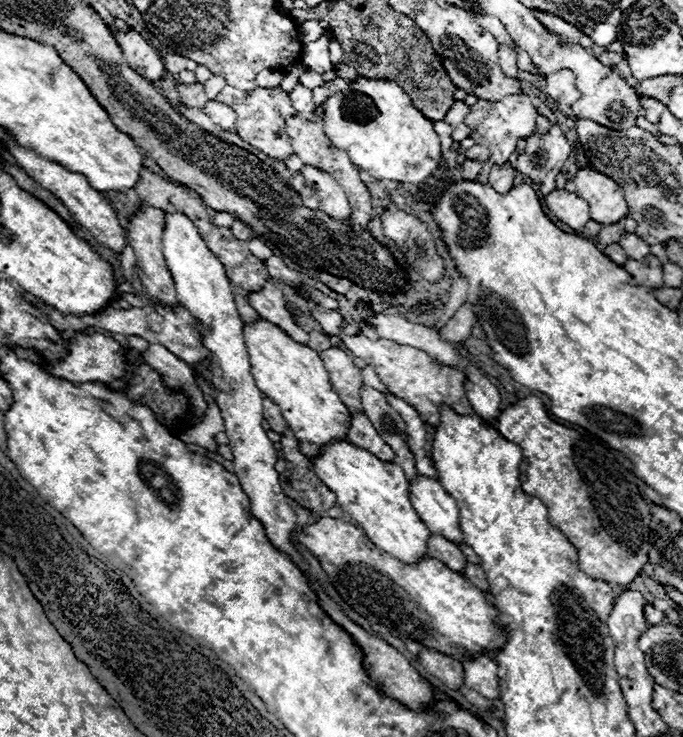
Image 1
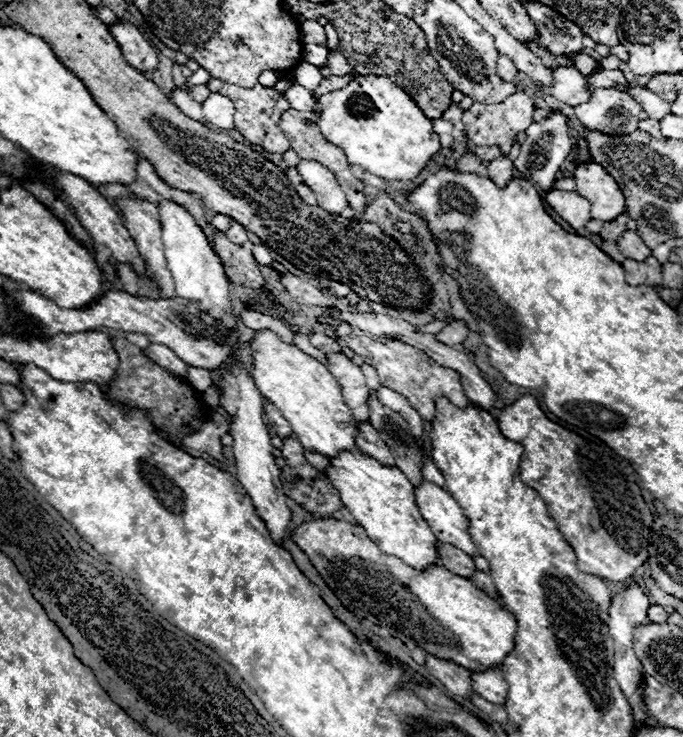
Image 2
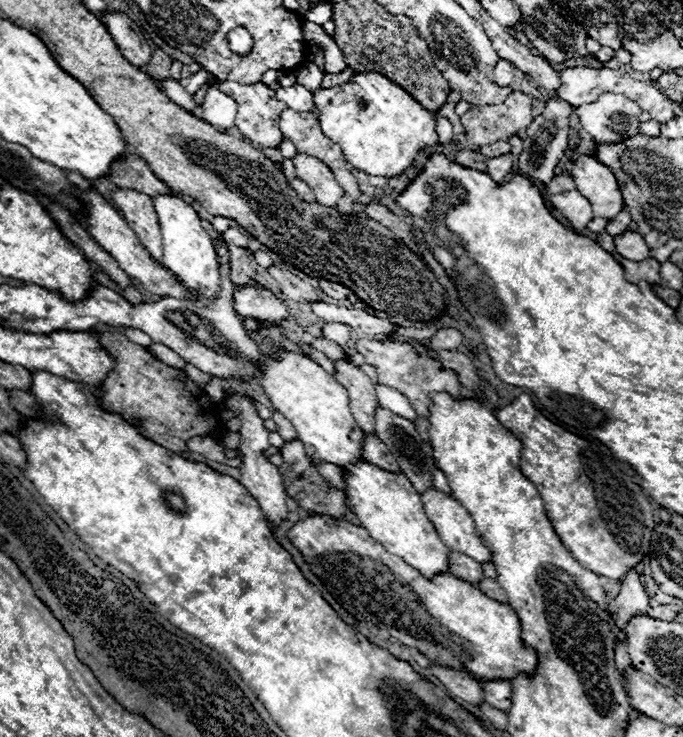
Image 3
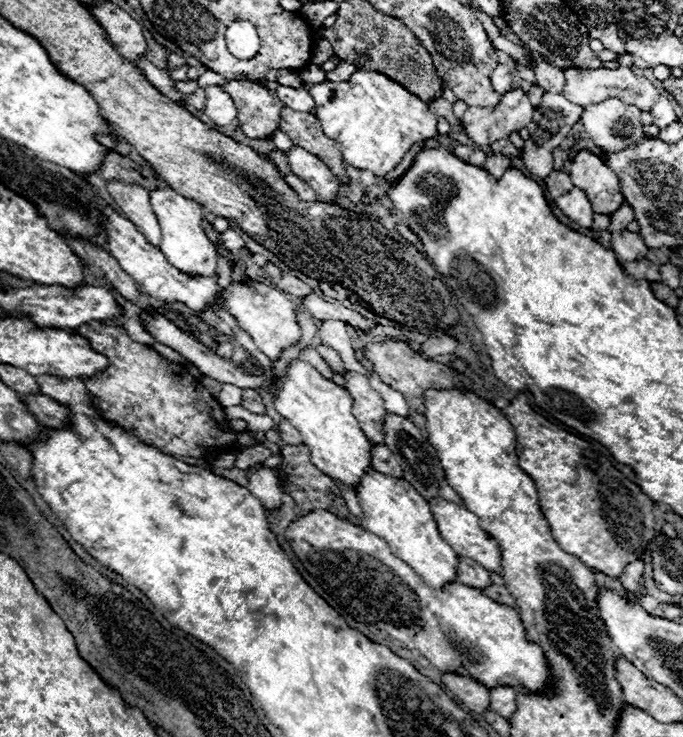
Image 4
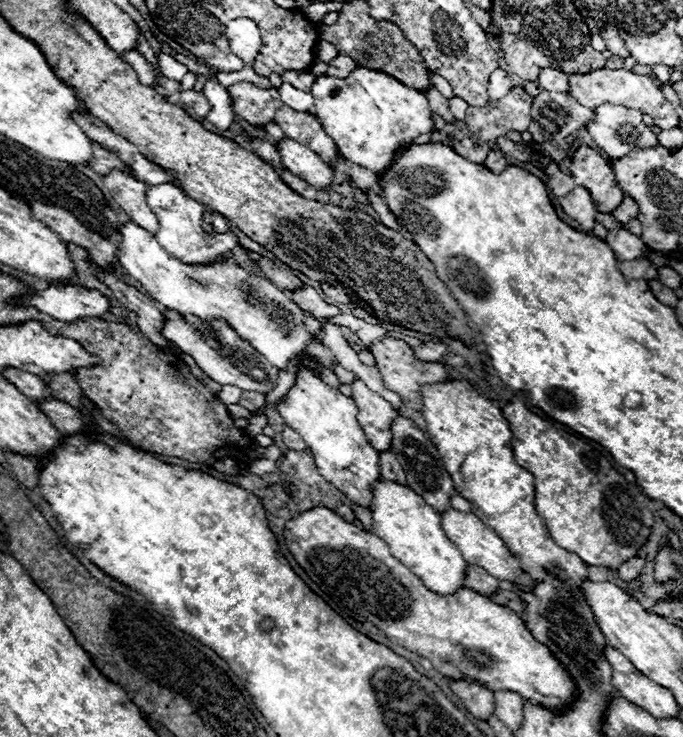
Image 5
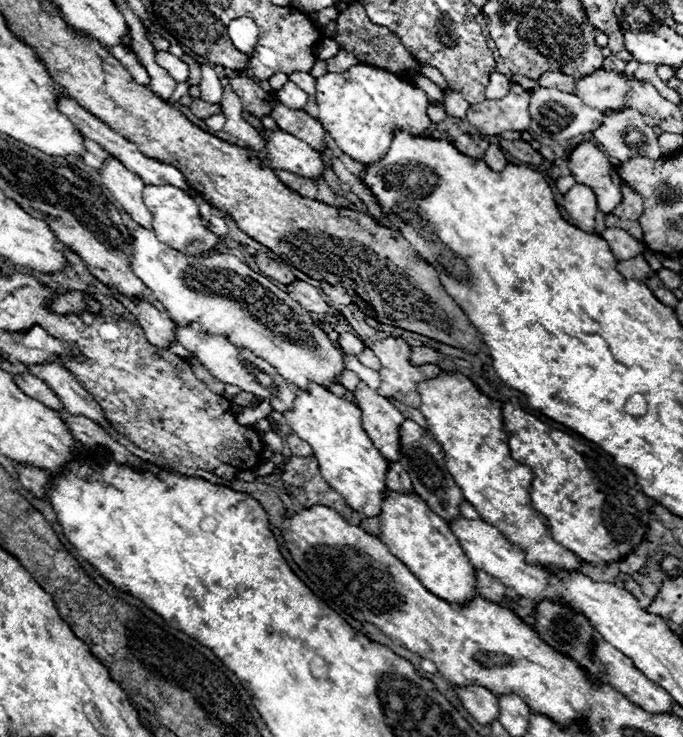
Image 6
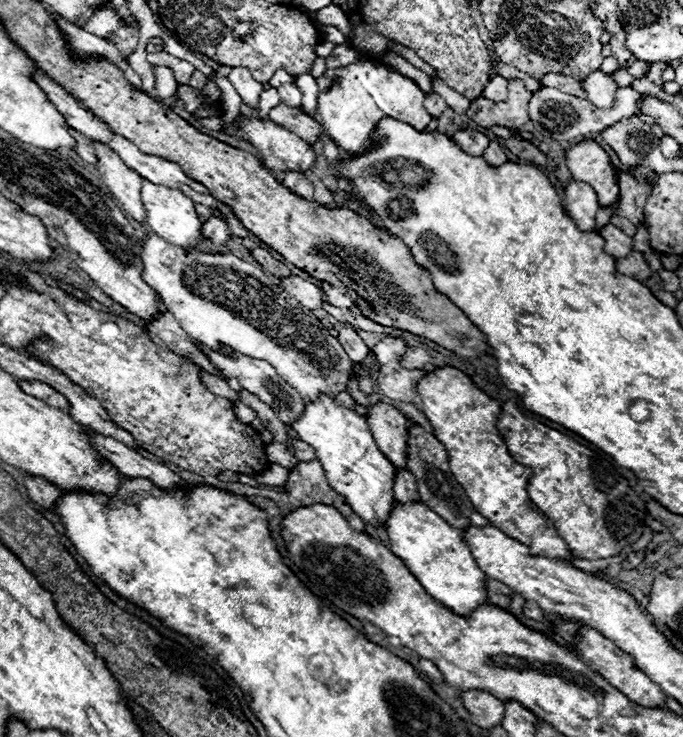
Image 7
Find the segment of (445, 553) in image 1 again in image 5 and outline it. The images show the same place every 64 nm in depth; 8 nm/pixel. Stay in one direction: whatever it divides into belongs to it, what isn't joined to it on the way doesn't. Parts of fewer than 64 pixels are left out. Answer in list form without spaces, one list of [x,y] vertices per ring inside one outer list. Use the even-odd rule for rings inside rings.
[[[468,564],[468,578],[466,578],[466,586],[472,588],[474,592],[480,592],[484,596],[492,596],[498,592],[500,582],[490,576],[484,568],[476,566],[476,564]]]

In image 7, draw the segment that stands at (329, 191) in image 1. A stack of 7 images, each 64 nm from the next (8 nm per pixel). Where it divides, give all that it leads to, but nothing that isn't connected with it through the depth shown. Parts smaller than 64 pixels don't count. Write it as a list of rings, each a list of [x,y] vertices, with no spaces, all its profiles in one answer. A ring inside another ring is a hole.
[[[240,114],[234,124],[230,124],[230,126],[222,124],[222,132],[228,134],[228,136],[232,136],[232,138],[250,142],[254,148],[258,148],[258,152],[262,154],[264,164],[268,164],[270,170],[278,172],[278,168],[294,168],[294,172],[304,172],[304,170],[310,170],[310,166],[314,164],[314,152],[312,152],[310,144],[306,140],[298,138],[296,134],[292,134],[290,130],[278,126],[272,120],[248,118],[248,116]]]

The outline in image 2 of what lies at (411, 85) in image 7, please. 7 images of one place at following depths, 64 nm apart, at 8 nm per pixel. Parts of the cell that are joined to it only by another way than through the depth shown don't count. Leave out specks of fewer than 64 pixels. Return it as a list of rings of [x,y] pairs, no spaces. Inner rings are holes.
[[[354,76],[346,88],[322,94],[316,98],[316,102],[322,108],[318,110],[318,118],[320,130],[326,136],[326,140],[338,144],[338,148],[344,150],[352,166],[362,166],[362,170],[378,178],[412,180],[420,174],[426,162],[440,150],[438,134],[434,134],[432,130],[432,118],[428,118],[402,88],[398,88],[392,80],[386,80],[386,76]]]

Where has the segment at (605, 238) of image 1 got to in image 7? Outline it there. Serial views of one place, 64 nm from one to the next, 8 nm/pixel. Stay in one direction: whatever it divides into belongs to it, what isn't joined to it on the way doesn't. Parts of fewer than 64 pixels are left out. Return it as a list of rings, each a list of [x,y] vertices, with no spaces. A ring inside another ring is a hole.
[[[630,172],[618,176],[620,186],[620,206],[618,216],[628,218],[632,224],[640,224],[644,218],[644,204],[652,192],[652,186],[640,178],[634,178]]]

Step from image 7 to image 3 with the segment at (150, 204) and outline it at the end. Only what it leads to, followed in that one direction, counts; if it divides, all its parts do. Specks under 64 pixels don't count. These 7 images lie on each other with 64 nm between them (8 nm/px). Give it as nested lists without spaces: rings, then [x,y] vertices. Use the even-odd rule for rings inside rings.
[[[160,194],[152,198],[160,230],[162,230],[162,250],[164,250],[164,264],[170,266],[170,270],[182,278],[186,288],[202,288],[204,298],[212,298],[218,294],[220,288],[220,274],[218,274],[218,256],[212,248],[212,242],[204,228],[200,226],[200,216],[192,208],[192,204],[186,204],[176,194]],[[228,228],[226,234],[222,234],[222,238],[224,238],[226,244],[240,246],[240,248],[246,248],[246,244],[248,244],[248,240],[244,238],[244,234],[242,234],[238,228]]]

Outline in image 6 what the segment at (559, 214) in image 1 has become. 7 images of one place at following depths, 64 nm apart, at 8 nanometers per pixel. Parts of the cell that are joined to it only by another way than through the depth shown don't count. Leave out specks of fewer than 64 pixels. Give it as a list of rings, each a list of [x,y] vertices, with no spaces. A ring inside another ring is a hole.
[[[574,184],[562,196],[562,206],[580,230],[594,232],[594,214],[598,212],[598,204],[596,194],[588,186]]]

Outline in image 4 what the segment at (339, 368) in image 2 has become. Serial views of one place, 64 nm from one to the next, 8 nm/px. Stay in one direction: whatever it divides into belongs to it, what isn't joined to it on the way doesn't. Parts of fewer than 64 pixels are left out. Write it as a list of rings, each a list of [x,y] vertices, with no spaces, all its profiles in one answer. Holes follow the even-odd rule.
[[[356,372],[346,374],[346,388],[354,398],[354,416],[360,422],[360,428],[364,430],[368,440],[372,444],[384,444],[382,426],[388,412],[384,408],[384,400],[380,398],[380,394],[374,392],[368,380]]]

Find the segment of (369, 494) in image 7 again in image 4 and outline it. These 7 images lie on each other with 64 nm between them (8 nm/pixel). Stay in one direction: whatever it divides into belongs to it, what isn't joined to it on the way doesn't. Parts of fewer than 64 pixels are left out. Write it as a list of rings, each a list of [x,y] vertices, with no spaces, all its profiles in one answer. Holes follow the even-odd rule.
[[[294,360],[288,368],[280,394],[274,396],[274,404],[276,412],[302,434],[302,442],[310,448],[312,464],[334,482],[356,488],[366,470],[372,468],[372,444],[352,414],[352,398],[348,392],[322,378],[322,374],[316,372],[308,362]]]

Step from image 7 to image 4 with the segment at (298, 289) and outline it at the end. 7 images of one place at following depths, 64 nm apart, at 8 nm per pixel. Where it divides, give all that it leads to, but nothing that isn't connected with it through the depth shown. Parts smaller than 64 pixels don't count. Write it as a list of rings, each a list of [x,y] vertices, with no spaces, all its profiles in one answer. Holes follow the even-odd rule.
[[[310,292],[306,296],[300,298],[302,306],[318,320],[342,320],[342,322],[350,322],[352,326],[356,328],[368,328],[368,326],[374,326],[374,322],[366,320],[364,316],[360,316],[358,312],[354,310],[348,310],[344,308],[342,304],[330,304],[330,302],[324,302],[318,294]]]

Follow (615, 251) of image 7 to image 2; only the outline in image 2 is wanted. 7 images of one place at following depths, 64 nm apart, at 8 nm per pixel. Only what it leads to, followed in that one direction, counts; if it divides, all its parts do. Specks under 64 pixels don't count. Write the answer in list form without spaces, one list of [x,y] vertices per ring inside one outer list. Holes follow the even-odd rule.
[[[626,230],[618,240],[616,240],[620,252],[626,256],[626,258],[632,258],[632,260],[646,260],[650,256],[650,248],[644,244],[644,240],[636,234],[636,232],[630,232]]]

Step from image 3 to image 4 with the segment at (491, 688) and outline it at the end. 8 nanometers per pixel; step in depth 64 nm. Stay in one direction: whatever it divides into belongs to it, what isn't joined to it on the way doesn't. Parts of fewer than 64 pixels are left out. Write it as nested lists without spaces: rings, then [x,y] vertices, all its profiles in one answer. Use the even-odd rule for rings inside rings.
[[[498,686],[490,690],[490,702],[490,708],[494,708],[494,712],[498,712],[506,720],[512,720],[516,712],[516,690],[508,686]]]

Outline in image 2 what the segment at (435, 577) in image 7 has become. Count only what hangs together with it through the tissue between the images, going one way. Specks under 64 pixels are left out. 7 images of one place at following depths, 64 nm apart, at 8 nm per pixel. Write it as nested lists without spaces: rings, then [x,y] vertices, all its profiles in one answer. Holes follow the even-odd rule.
[[[356,450],[342,452],[342,456],[330,460],[326,478],[334,484],[334,488],[338,488],[344,508],[348,508],[356,522],[366,528],[370,540],[374,540],[382,552],[398,556],[416,570],[426,570],[430,564],[438,564],[438,538],[422,518],[416,506],[414,486],[408,482],[400,468],[386,468],[374,458],[362,456]]]

